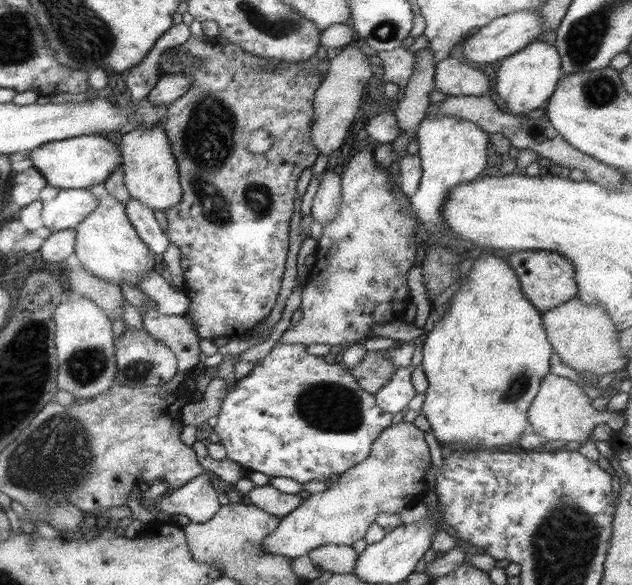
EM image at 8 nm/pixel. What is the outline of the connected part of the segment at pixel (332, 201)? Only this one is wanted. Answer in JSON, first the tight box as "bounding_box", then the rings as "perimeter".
{"bounding_box":[311,170,342,226],"perimeter":[[[327,170],[320,176],[318,192],[313,198],[311,215],[313,220],[326,226],[339,212],[342,202],[341,177],[333,170]]]}

